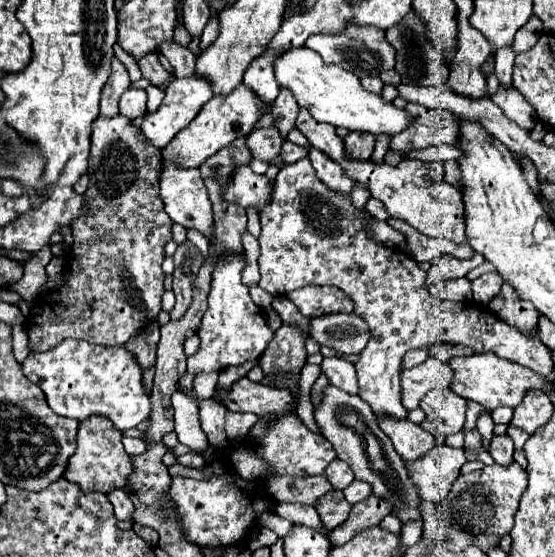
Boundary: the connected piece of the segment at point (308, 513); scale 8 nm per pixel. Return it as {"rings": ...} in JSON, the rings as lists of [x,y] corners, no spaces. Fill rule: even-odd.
{"rings":[[[280,503],[278,505],[278,515],[292,521],[294,525],[306,525],[310,529],[318,529],[324,537],[330,537],[330,529],[324,527],[318,511],[308,505],[290,505],[290,503]]]}

